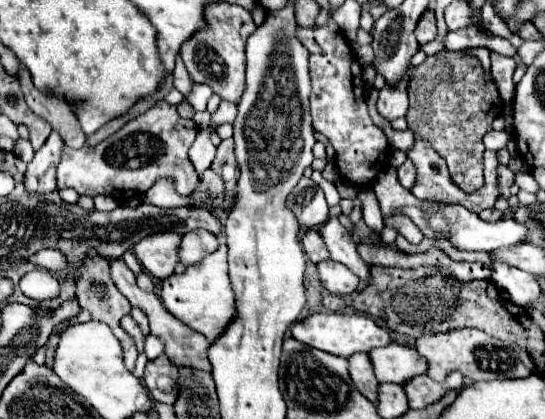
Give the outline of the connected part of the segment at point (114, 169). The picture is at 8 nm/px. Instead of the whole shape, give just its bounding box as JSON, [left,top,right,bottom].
[58,100,198,197]

